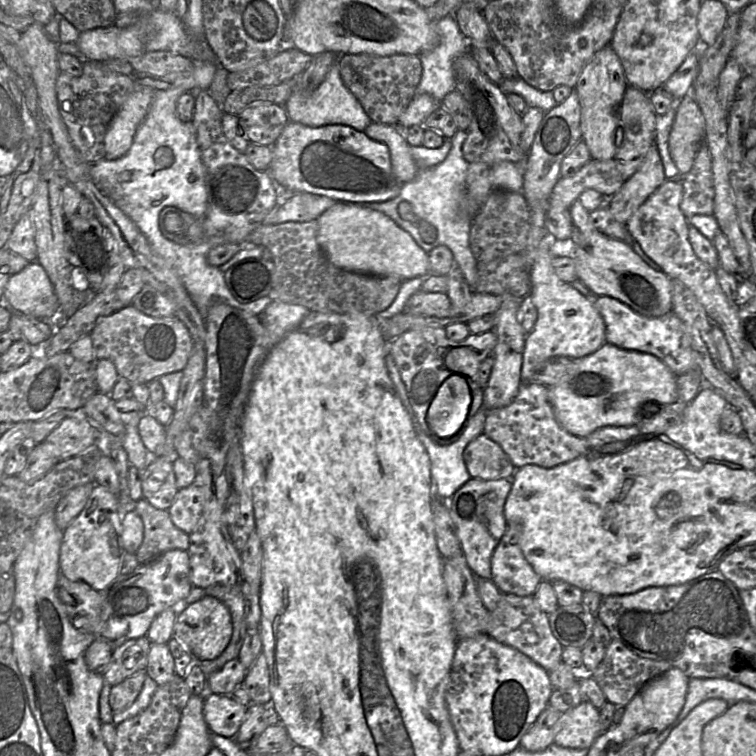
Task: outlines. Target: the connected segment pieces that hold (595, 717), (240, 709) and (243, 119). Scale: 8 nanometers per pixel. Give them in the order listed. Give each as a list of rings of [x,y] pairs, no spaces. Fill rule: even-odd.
[[[583,699],[579,705],[569,709],[560,716],[555,725],[553,743],[560,747],[570,749],[590,749],[601,733],[599,709],[596,708],[589,700]]]
[[[204,694],[203,716],[212,734],[235,740],[247,710],[248,706],[237,703],[229,695]]]
[[[256,103],[240,114],[239,126],[250,144],[272,146],[290,121],[285,107],[273,103]]]

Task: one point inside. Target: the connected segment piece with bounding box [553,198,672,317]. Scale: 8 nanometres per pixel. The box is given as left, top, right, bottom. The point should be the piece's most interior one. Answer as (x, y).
(607, 266)

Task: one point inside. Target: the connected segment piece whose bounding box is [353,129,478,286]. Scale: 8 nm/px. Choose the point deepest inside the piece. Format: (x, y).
(427, 207)

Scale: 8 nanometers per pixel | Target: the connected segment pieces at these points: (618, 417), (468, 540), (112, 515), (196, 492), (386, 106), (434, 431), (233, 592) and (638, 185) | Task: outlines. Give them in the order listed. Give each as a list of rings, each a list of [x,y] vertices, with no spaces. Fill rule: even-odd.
[[[604,342],[593,353],[572,359],[568,371],[554,386],[549,387],[549,399],[558,423],[570,434],[586,437],[605,426],[634,426],[639,419],[639,409],[645,403],[672,404],[678,399],[677,375],[650,353],[619,348]]]
[[[470,478],[448,501],[462,555],[478,579],[491,580],[491,558],[507,529],[504,506],[511,488],[511,479]]]
[[[93,485],[79,515],[67,526],[60,548],[60,571],[69,580],[81,581],[98,592],[104,592],[120,575],[125,553],[122,547],[122,511],[118,497],[107,488]]]
[[[193,483],[178,490],[168,512],[174,525],[189,535],[201,517],[203,505],[203,490]]]
[[[343,54],[338,57],[337,63],[344,85],[358,99],[371,120],[389,125],[396,125],[399,116],[416,95],[422,74],[420,56],[414,54]]]
[[[452,375],[439,387],[427,413],[430,434],[437,440],[455,438],[468,420],[472,395],[467,381]]]
[[[217,584],[205,588],[204,591],[207,596],[213,596],[227,606],[231,614],[233,625],[231,640],[218,658],[204,662],[194,660],[194,663],[201,663],[207,681],[207,678],[212,673],[220,670],[227,662],[238,658],[247,633],[247,625],[245,622],[245,606],[242,584],[226,586]]]
[[[655,142],[637,171],[612,195],[608,208],[614,218],[626,224],[631,215],[666,180]]]

